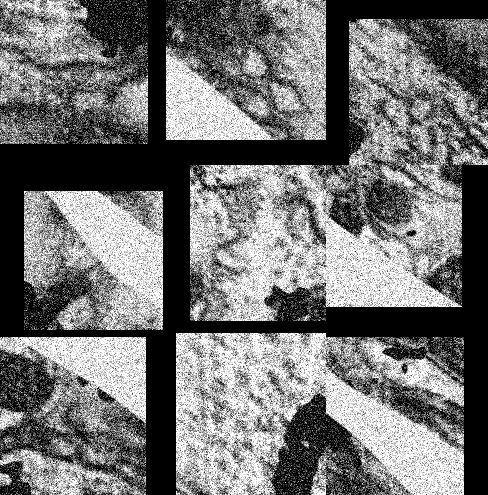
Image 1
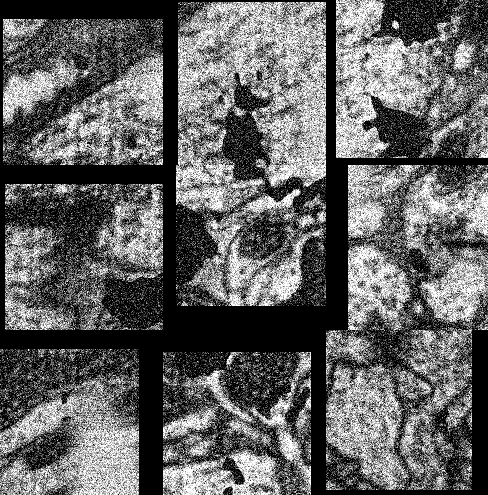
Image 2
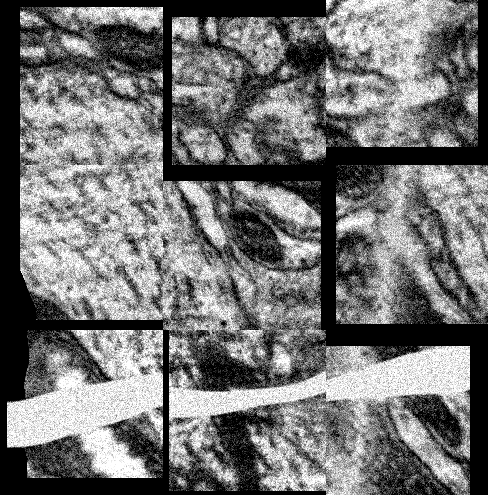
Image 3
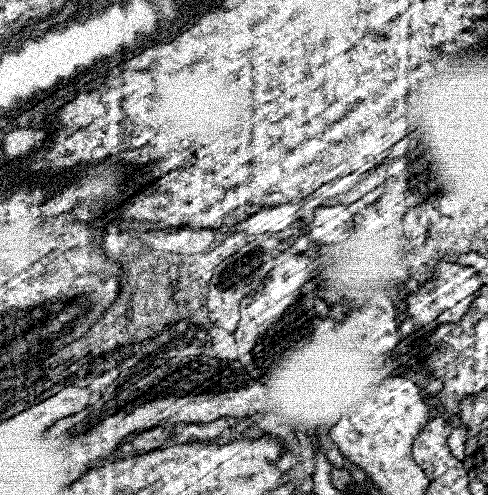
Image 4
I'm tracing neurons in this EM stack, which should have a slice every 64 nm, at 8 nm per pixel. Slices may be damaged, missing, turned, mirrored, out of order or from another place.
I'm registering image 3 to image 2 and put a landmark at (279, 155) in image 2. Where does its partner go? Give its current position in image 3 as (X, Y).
(162, 199)

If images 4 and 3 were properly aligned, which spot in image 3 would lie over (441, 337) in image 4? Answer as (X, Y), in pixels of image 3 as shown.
(296, 30)

